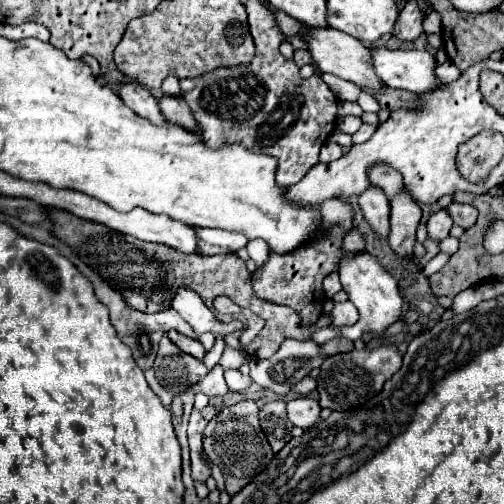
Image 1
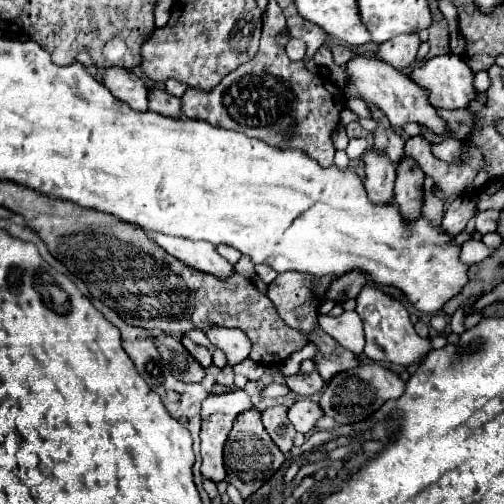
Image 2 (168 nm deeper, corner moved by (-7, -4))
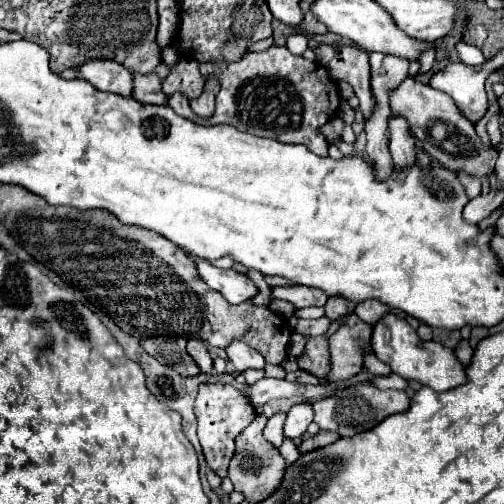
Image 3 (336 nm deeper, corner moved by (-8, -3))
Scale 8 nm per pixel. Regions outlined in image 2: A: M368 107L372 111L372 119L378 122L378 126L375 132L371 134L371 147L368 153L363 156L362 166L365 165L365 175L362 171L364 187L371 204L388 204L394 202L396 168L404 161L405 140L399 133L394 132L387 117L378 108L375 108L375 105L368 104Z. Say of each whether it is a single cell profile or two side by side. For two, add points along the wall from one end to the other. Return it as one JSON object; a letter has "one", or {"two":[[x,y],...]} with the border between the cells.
{"A":{"two":[[370,147],[383,156],[396,167]]}}

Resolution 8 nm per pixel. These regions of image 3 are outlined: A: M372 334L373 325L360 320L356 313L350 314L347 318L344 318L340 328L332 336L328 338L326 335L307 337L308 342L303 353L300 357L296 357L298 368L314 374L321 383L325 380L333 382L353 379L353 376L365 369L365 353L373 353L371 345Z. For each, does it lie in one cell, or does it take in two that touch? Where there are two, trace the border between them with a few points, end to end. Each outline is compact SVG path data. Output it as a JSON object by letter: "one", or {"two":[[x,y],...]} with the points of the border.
{"A":{"two":[[327,338],[326,345],[330,359],[329,370],[325,376],[326,379]]}}

